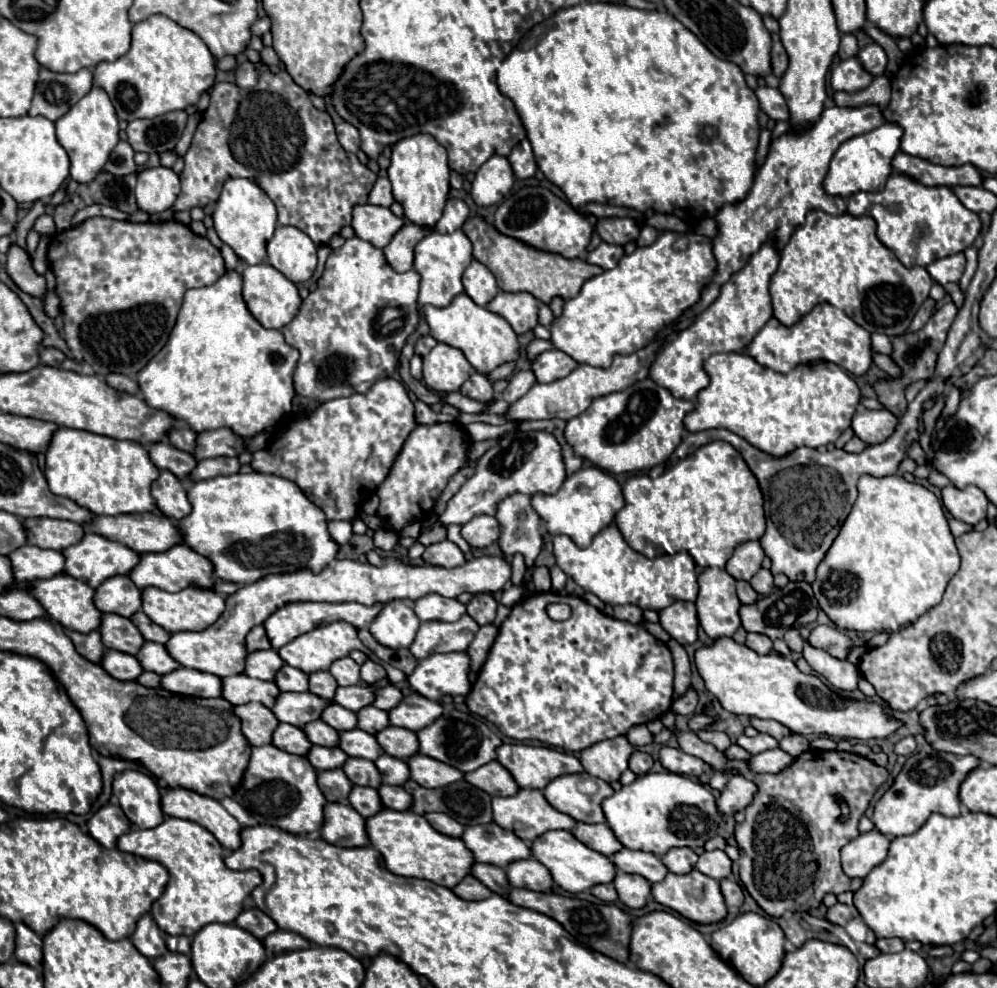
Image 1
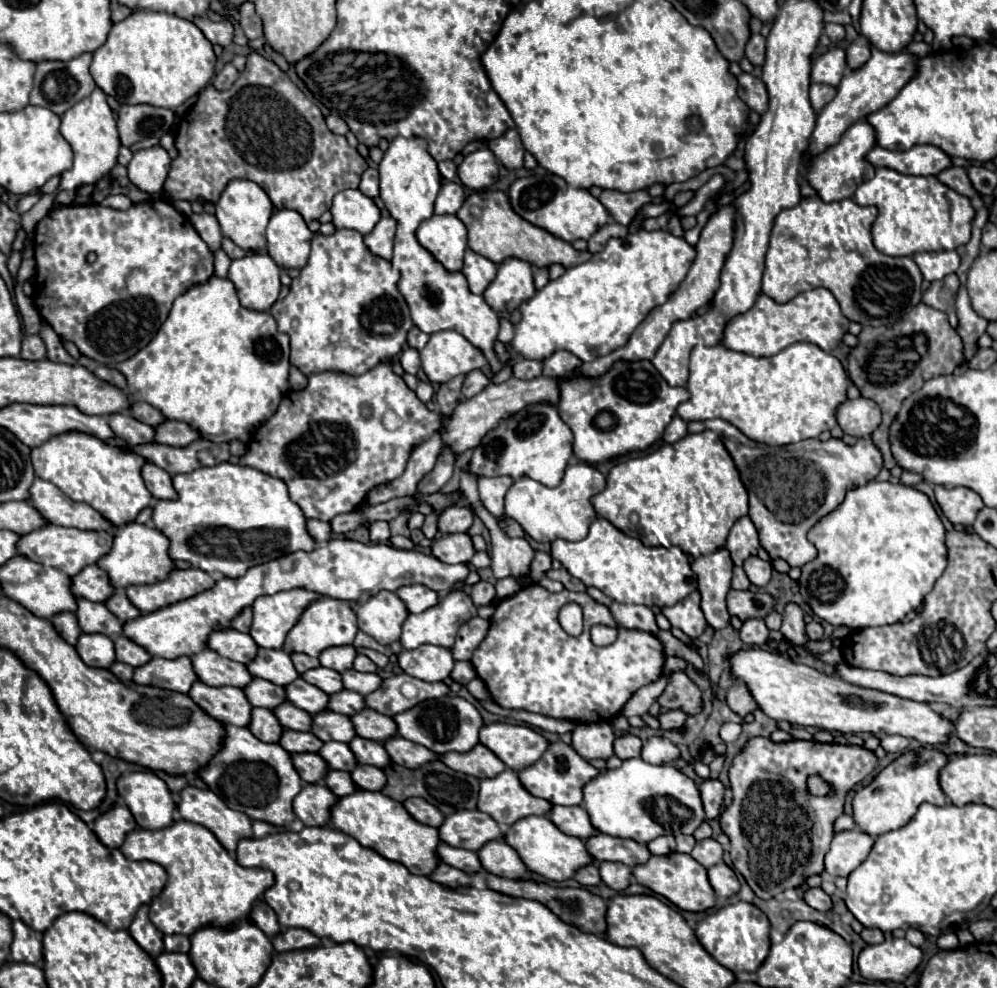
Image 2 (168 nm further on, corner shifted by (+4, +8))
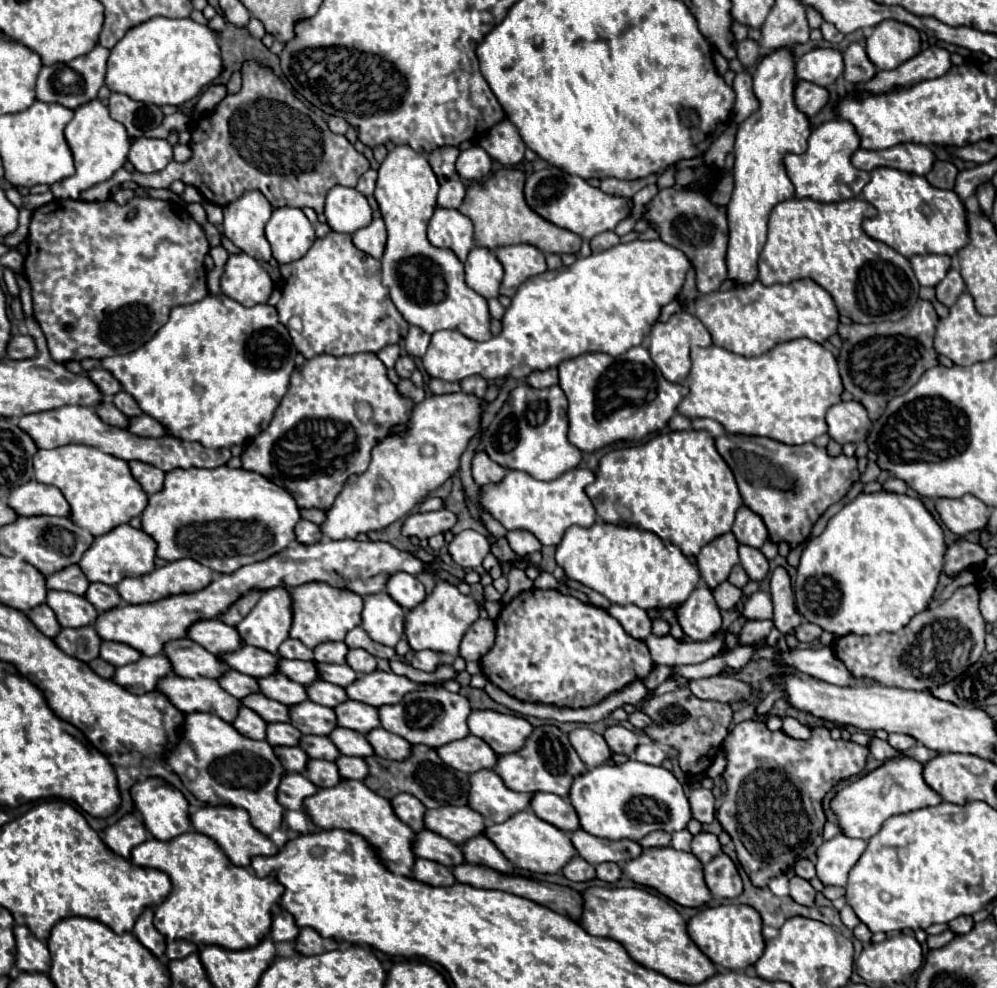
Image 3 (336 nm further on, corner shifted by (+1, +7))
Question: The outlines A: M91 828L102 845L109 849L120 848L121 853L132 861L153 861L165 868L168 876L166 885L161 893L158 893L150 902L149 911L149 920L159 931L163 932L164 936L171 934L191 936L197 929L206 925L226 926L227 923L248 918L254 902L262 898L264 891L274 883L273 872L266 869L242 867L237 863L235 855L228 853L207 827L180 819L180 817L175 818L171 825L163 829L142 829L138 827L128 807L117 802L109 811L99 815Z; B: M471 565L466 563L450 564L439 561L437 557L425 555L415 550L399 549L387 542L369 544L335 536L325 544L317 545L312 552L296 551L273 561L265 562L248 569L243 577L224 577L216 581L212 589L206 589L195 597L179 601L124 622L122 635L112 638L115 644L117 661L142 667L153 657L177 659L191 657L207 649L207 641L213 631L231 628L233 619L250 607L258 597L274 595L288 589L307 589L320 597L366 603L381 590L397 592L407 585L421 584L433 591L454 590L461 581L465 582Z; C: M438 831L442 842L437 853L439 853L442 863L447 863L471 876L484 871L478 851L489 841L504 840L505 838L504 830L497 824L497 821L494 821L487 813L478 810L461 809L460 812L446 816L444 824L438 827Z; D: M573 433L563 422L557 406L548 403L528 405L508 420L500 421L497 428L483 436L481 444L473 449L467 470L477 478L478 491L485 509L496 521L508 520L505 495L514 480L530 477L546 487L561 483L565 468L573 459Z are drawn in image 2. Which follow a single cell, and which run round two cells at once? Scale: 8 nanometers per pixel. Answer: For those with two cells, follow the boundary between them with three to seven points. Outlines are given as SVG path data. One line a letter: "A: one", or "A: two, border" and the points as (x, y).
A: two, border (137, 827), (124, 837), (119, 845), (120, 847)
B: two, border (122, 634), (140, 644), (152, 657)
C: two, border (442, 842), (444, 841), (452, 846), (467, 848), (477, 852)
D: two, border (477, 478), (479, 476), (508, 475), (514, 479)

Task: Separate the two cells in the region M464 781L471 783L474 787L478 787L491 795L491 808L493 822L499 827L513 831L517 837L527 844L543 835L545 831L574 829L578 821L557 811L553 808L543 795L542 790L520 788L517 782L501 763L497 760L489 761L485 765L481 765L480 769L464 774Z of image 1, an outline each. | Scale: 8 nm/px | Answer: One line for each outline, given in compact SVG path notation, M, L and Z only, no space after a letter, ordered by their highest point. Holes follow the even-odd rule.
M497 760L489 761L489 763L481 765L480 769L464 774L464 781L489 793L491 798L509 797L515 795L520 789L511 773Z
M520 788L515 795L509 797L492 797L491 808L493 822L503 829L513 831L517 837L527 844L531 844L531 841L543 835L545 831L571 831L578 822L569 815L553 808L553 805L545 800L542 790L539 789Z

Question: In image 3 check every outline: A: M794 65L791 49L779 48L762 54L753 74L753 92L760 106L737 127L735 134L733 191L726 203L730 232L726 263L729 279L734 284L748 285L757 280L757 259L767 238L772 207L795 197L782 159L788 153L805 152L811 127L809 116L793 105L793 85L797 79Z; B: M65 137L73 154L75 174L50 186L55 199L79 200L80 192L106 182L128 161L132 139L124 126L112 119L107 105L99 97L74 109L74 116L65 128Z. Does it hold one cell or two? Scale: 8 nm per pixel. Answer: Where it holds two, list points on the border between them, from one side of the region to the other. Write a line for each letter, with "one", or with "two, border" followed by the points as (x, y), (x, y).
A: one
B: one

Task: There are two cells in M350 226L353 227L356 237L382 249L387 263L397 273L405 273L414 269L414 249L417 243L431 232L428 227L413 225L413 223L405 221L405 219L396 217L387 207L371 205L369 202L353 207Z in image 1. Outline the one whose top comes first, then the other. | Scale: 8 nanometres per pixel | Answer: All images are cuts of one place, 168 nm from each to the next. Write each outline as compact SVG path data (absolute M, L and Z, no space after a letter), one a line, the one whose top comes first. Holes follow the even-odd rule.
M367 202L353 207L350 226L353 227L356 237L384 249L404 222L405 219L396 217L389 208Z
M405 221L401 229L393 235L391 241L382 249L391 268L397 273L405 273L414 269L414 249L417 243L429 232L431 232L431 229L428 229L428 227L413 225L413 223Z

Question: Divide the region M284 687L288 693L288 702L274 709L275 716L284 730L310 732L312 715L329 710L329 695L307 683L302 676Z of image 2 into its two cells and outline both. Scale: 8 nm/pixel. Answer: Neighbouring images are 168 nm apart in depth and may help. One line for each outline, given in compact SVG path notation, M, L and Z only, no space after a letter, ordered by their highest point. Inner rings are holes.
M302 676L284 687L285 692L288 693L288 702L303 709L311 716L329 710L329 695L315 685L307 683Z
M286 702L274 709L275 716L283 725L284 730L310 732L313 724L313 716L299 709L293 703Z

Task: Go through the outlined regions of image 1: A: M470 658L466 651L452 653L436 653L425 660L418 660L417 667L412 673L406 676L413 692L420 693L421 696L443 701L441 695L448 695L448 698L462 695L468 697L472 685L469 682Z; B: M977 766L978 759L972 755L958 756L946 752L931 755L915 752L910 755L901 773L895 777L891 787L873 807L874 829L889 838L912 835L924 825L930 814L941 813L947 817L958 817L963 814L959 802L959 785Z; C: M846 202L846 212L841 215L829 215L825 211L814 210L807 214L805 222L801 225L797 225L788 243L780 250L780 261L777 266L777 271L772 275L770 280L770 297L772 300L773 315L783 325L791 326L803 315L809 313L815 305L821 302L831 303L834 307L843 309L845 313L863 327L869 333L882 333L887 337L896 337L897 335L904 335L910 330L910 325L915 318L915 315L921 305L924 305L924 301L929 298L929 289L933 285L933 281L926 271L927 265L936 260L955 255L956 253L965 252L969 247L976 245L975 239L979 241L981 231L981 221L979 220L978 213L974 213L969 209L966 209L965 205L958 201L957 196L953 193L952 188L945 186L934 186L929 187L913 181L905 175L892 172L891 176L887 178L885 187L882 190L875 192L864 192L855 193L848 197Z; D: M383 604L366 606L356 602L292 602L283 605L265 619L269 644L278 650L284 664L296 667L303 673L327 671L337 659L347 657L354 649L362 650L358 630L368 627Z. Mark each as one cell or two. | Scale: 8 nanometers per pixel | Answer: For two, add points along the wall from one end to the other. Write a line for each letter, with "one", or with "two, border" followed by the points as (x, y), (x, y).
A: one
B: one
C: two, border (845, 212), (870, 216), (876, 222), (876, 238), (884, 246), (906, 266), (925, 267)
D: two, border (358, 629), (344, 620), (334, 620), (299, 634), (277, 649)

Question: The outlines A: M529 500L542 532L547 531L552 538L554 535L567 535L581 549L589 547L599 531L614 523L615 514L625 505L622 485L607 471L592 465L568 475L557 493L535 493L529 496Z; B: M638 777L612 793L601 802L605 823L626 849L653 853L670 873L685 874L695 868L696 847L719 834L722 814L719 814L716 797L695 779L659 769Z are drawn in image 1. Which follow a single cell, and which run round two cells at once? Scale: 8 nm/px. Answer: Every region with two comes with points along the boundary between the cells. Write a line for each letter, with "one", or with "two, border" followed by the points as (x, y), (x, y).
A: one
B: two, border (693, 850), (687, 846), (674, 847), (670, 848), (660, 857)

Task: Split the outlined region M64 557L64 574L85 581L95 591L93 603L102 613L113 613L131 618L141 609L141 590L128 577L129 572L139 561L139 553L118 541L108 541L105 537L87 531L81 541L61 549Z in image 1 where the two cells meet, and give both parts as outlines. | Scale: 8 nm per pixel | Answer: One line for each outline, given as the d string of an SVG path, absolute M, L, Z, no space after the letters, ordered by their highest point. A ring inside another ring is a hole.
M90 531L84 533L81 541L78 541L75 545L61 549L61 555L64 557L64 574L85 581L86 585L93 589L99 587L109 577L128 575L139 561L137 551L129 549L118 541L108 541L105 537Z
M128 575L109 577L94 591L93 603L102 613L131 618L141 609L141 590Z

